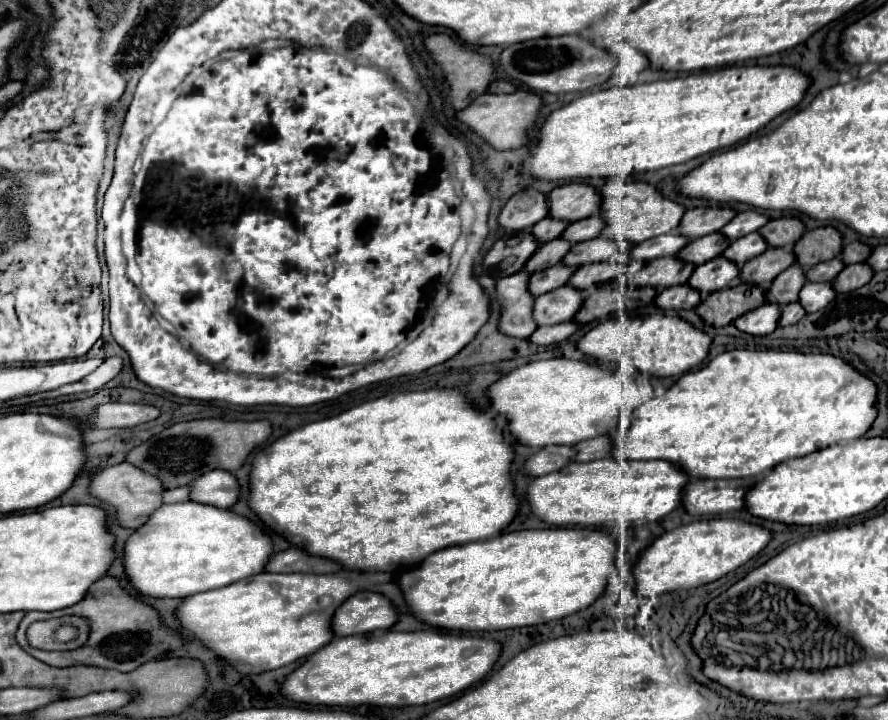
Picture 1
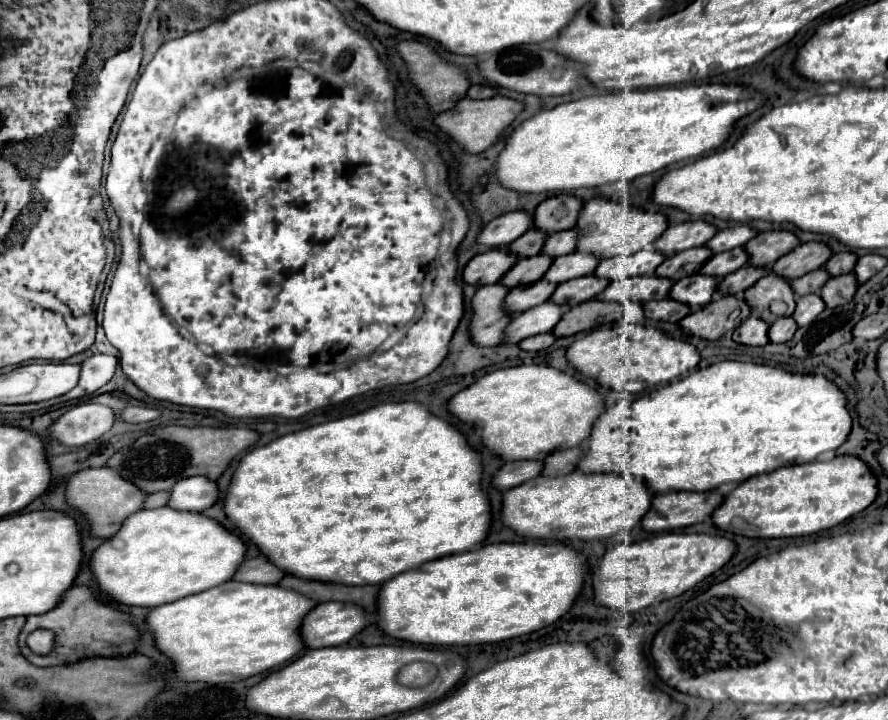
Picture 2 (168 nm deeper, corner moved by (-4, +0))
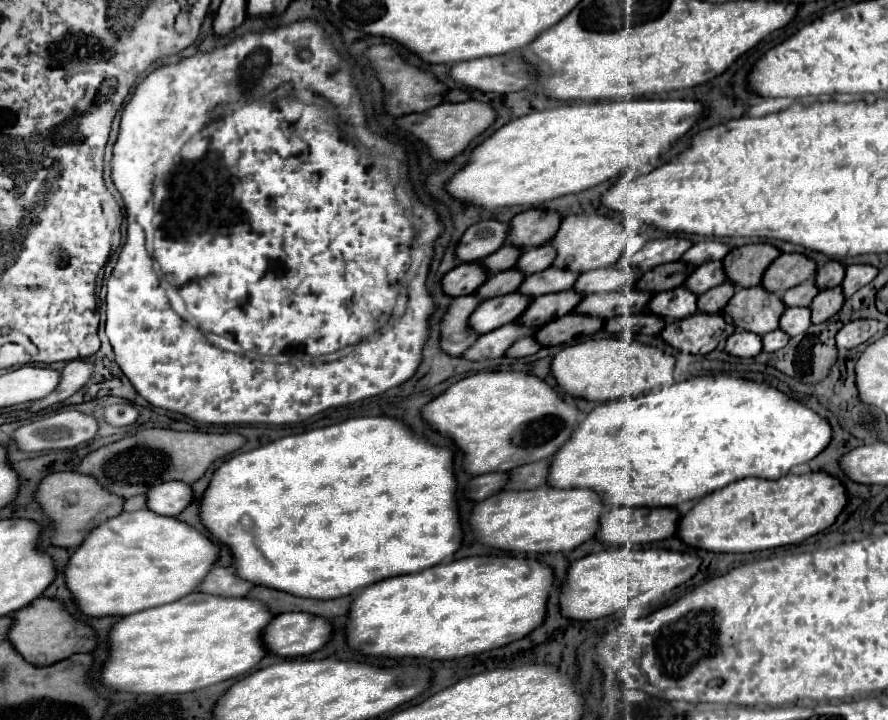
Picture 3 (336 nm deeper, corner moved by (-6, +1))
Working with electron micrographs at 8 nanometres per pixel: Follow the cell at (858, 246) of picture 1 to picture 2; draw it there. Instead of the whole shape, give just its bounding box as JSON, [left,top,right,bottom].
[825,251,857,277]

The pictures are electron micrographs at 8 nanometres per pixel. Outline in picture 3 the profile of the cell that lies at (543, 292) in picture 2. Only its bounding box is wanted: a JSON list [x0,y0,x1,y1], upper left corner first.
[469,292,531,334]

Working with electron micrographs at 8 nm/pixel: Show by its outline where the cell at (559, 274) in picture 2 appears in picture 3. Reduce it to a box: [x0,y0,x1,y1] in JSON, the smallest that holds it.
[519,266,579,298]

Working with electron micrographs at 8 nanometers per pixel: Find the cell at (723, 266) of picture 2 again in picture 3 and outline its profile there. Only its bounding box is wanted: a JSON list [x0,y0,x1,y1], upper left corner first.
[685,260,725,294]

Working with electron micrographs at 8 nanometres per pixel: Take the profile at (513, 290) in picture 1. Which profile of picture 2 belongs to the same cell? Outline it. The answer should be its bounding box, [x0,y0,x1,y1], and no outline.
[469,283,511,347]

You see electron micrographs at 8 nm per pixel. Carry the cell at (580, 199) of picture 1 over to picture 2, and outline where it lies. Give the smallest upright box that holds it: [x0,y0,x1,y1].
[531,193,583,235]

